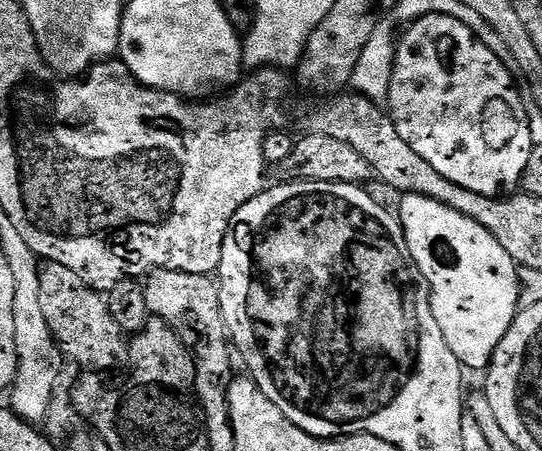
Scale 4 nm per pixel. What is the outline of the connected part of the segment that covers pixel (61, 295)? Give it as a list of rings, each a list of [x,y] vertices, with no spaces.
[[[47,261],[40,268],[40,304],[54,340],[67,358],[86,371],[114,371],[128,357],[128,337],[112,319],[107,298],[92,288],[76,271]]]

